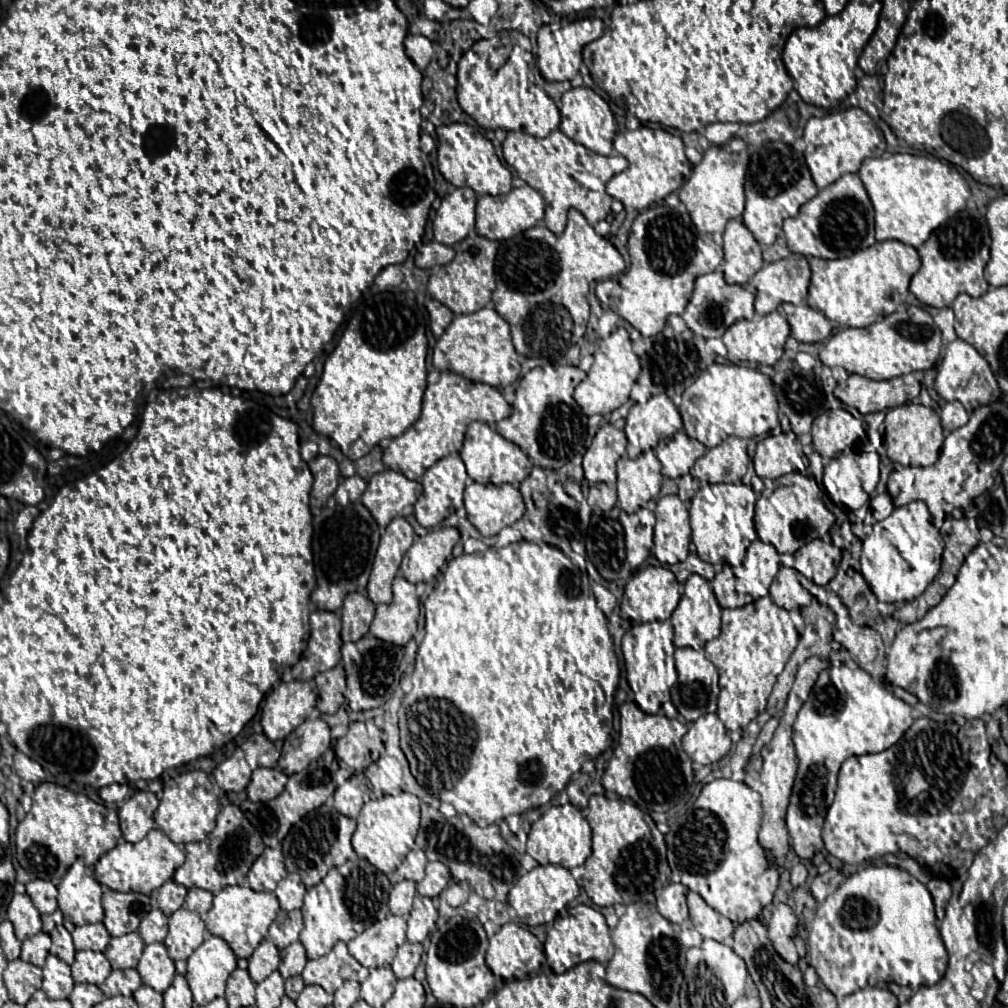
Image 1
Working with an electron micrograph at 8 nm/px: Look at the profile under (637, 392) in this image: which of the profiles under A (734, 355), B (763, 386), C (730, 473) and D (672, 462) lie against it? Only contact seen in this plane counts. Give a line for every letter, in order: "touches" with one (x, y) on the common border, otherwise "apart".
A: apart
B: touches (679, 411)
C: apart
D: touches (658, 442)

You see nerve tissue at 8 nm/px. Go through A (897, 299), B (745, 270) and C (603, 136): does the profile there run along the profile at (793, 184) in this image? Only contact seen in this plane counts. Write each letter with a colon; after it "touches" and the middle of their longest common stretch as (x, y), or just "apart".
A: apart
B: touches (750, 232)
C: apart

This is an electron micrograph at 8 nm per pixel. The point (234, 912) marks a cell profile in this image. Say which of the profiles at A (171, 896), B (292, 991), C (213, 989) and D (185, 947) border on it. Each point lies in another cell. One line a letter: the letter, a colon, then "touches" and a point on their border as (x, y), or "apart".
A: apart
B: apart
C: touches (226, 943)
D: touches (204, 926)

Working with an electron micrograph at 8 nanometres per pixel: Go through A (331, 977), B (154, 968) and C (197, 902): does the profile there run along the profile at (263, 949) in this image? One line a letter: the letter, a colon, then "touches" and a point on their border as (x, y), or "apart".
A: apart
B: apart
C: apart

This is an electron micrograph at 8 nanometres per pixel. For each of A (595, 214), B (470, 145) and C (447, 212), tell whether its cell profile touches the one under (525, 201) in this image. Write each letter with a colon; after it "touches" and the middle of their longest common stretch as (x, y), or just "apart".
A: touches (540, 195)
B: touches (496, 195)
C: touches (475, 213)

